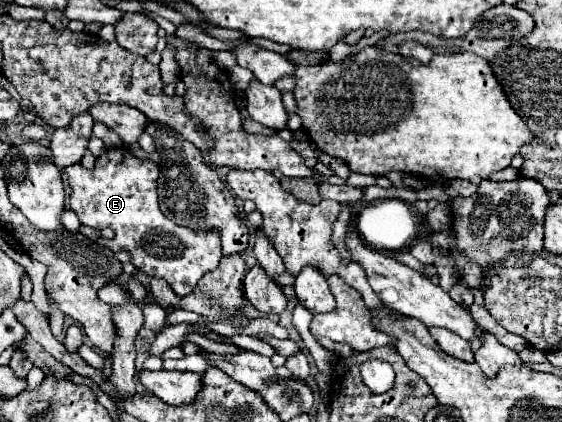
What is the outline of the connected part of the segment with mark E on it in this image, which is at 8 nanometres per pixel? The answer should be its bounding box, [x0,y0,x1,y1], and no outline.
[63,147,221,295]

